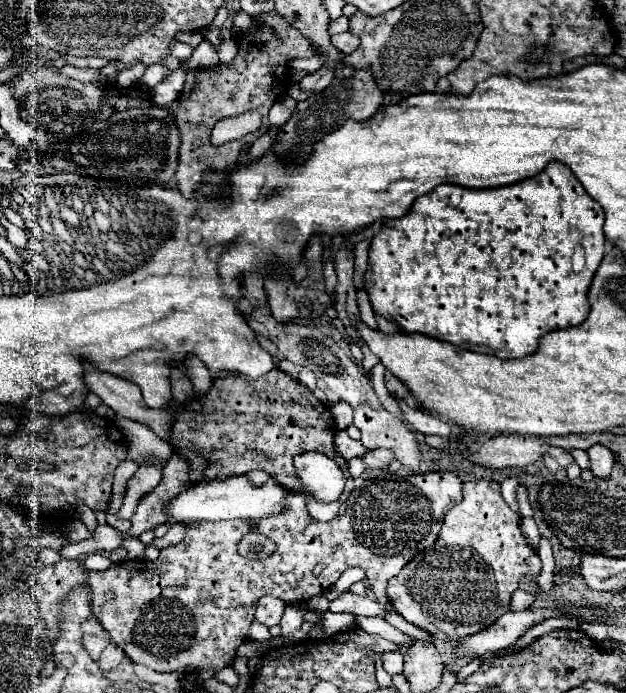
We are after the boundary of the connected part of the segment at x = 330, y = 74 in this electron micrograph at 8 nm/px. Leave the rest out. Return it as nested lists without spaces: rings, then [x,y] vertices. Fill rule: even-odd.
[[[321,68],[319,72],[315,74],[309,74],[305,76],[301,82],[299,82],[299,88],[301,90],[311,90],[311,92],[319,92],[319,90],[325,90],[335,78],[335,72],[333,70],[327,70],[327,68]]]

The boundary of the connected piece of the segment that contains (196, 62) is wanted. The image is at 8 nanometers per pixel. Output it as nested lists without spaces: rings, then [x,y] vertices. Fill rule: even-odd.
[[[205,37],[188,59],[188,65],[192,68],[211,68],[211,66],[216,66],[219,62],[218,53]]]

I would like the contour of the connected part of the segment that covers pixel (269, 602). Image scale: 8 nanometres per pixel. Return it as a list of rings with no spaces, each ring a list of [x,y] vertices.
[[[263,596],[263,598],[257,602],[255,620],[261,622],[261,624],[265,624],[267,628],[271,628],[271,626],[279,624],[285,608],[287,608],[285,600],[275,598],[275,596]]]

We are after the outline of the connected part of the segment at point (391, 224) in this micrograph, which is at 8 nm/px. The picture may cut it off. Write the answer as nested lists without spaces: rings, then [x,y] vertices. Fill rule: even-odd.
[[[553,162],[549,164],[539,176],[527,178],[523,182],[501,186],[501,188],[489,188],[489,190],[469,190],[459,188],[455,184],[441,184],[429,194],[423,194],[415,200],[409,214],[403,218],[395,218],[383,224],[379,234],[373,238],[369,248],[369,266],[365,272],[365,292],[369,294],[369,302],[373,306],[373,312],[395,322],[401,332],[405,334],[425,334],[443,342],[449,342],[453,346],[459,346],[463,350],[473,350],[481,354],[493,354],[497,358],[523,358],[525,354],[533,354],[539,348],[539,340],[551,332],[551,330],[563,330],[577,326],[585,320],[589,314],[589,284],[593,282],[595,270],[599,268],[605,252],[605,236],[603,236],[603,208],[585,192],[581,182],[573,176],[573,172],[561,164]],[[583,244],[585,252],[585,270],[581,274],[575,274],[571,270],[571,256],[575,252],[575,246]]]

